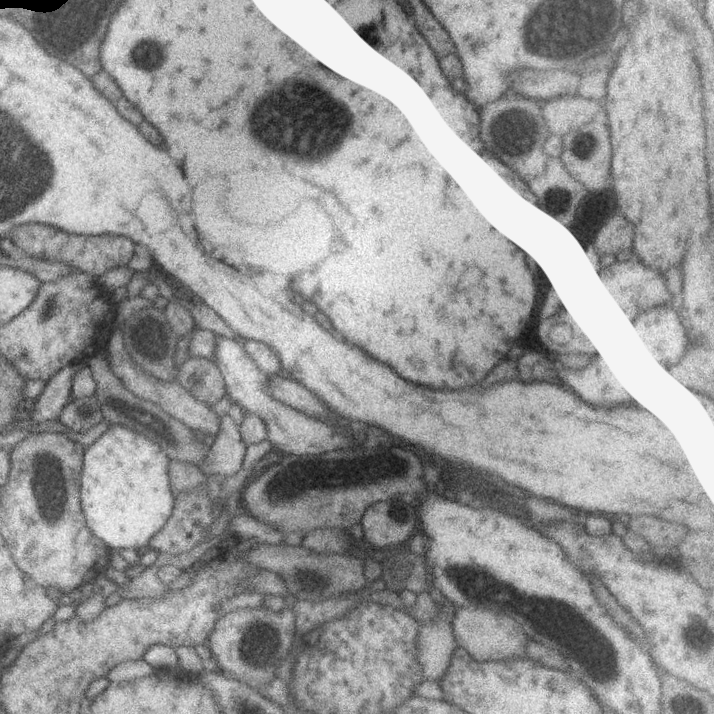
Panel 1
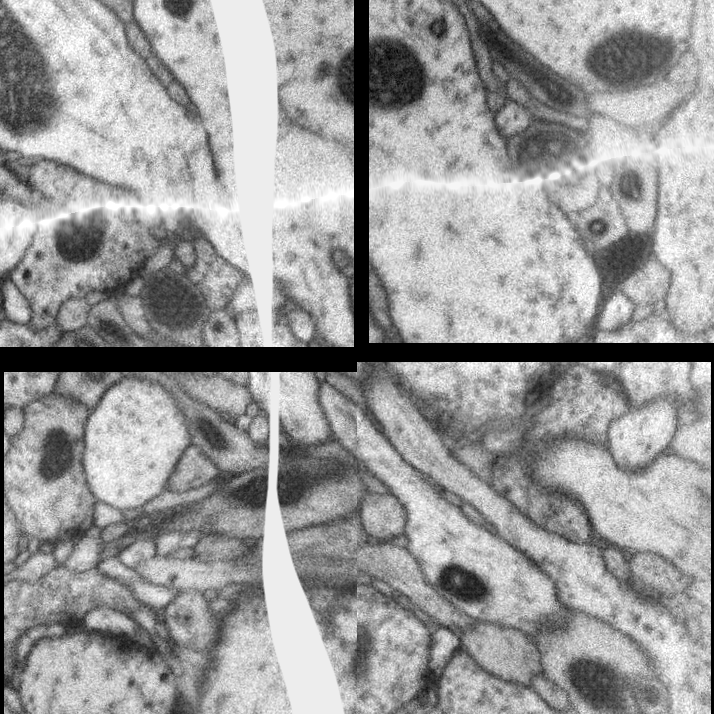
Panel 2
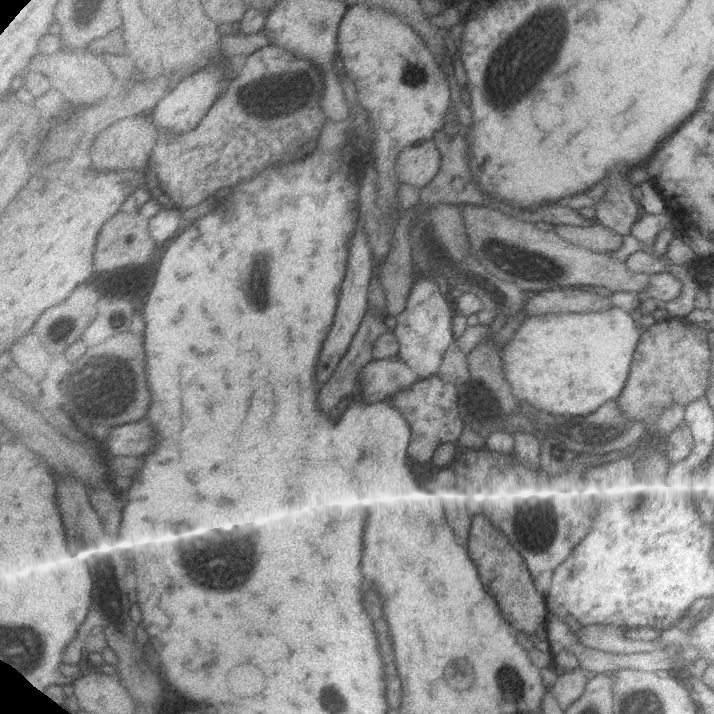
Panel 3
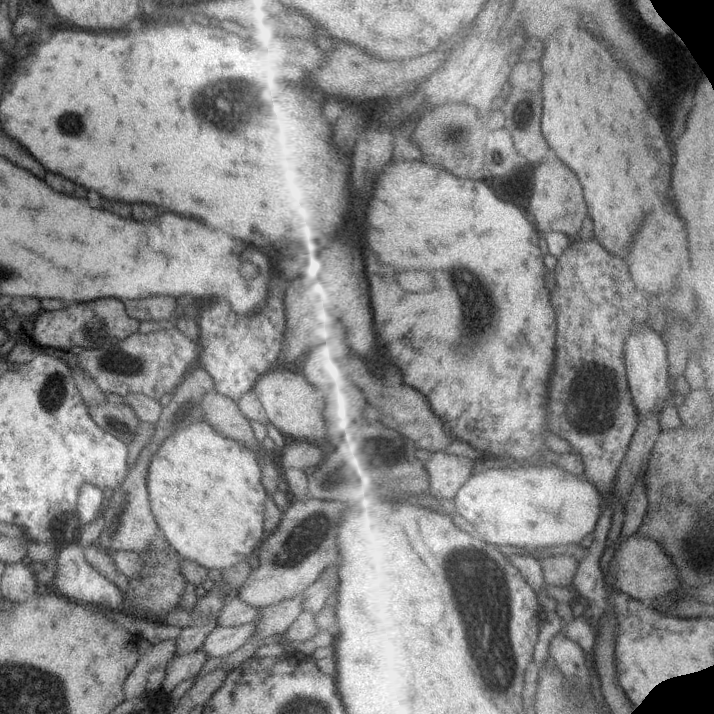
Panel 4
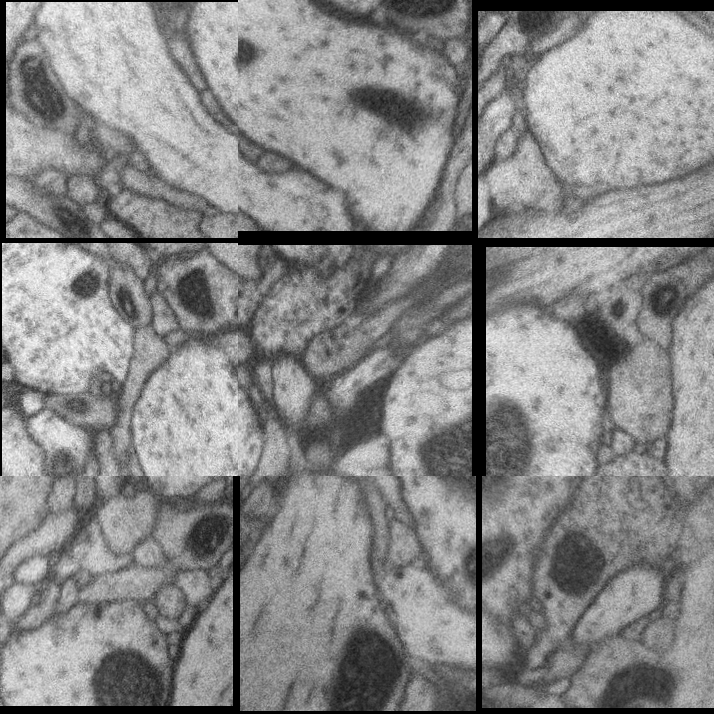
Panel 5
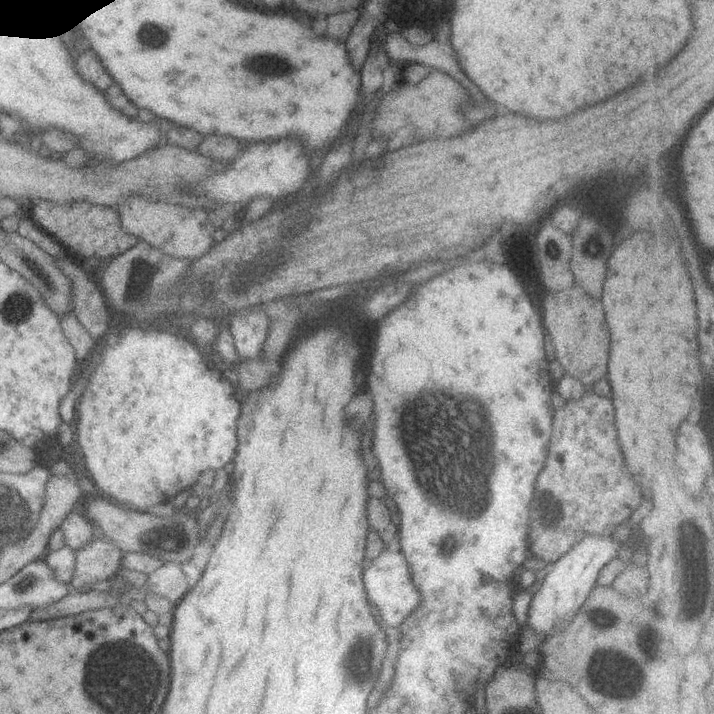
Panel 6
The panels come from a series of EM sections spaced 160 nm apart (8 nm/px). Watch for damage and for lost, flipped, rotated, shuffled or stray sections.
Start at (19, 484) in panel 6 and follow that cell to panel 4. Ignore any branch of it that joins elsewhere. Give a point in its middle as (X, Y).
(73, 578)

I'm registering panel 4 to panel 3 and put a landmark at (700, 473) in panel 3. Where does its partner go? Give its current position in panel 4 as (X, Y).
(36, 554)

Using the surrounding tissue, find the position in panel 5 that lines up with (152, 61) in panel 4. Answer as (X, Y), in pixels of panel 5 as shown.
(362, 44)

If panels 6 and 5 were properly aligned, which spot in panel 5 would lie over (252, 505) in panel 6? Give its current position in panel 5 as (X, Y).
(279, 524)

